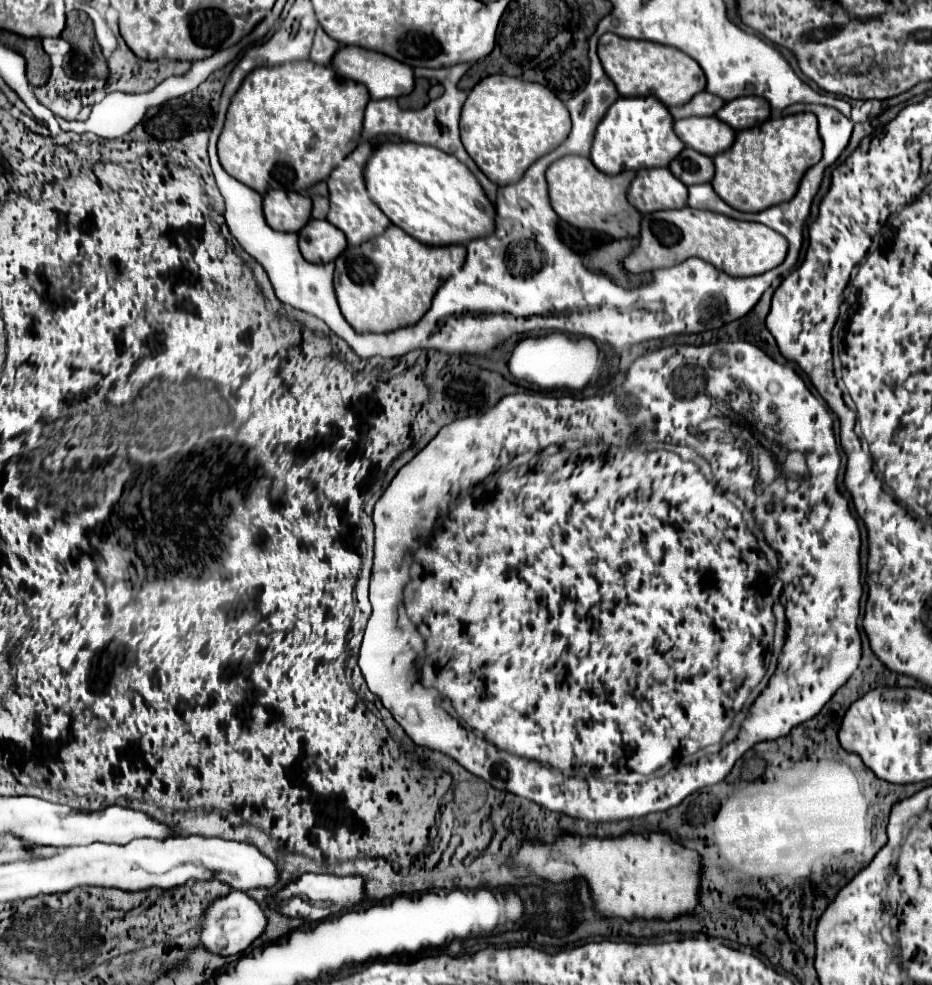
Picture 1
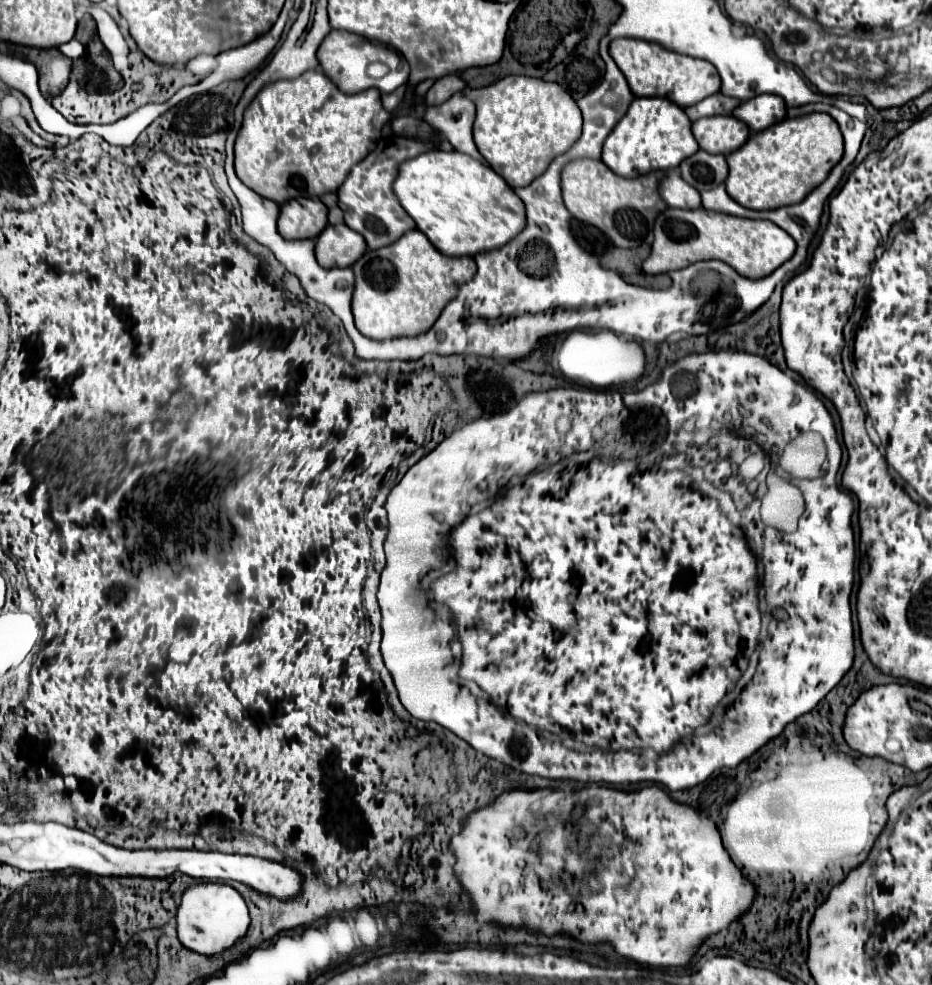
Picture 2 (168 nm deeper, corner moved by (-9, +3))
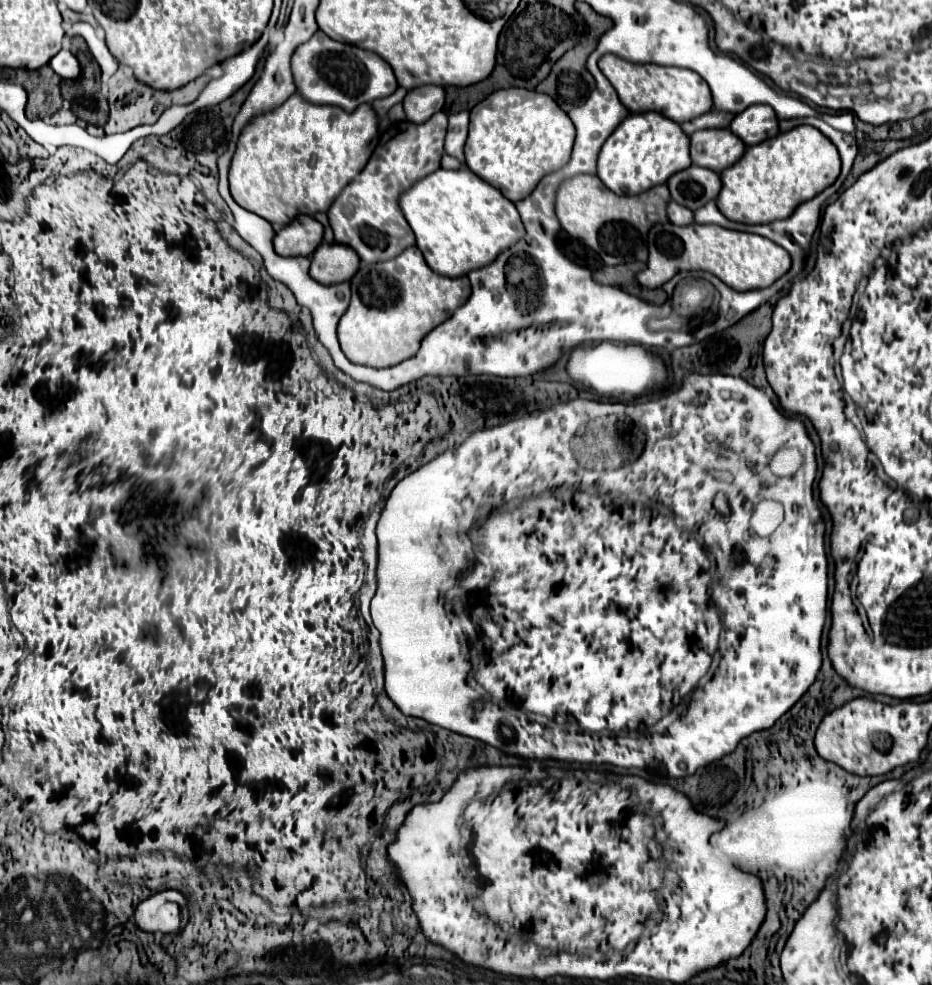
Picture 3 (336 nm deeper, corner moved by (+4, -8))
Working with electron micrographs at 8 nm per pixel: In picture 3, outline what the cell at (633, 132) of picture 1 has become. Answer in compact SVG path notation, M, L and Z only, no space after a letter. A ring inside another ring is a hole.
M641 112L629 114L607 138L599 152L597 176L615 194L633 196L657 184L665 184L673 172L685 170L687 166L691 166L689 136L681 126L659 112Z

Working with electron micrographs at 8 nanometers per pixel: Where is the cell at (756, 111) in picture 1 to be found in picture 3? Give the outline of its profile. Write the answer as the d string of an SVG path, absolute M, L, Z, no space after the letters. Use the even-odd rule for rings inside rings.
M755 104L737 114L731 122L731 132L737 134L747 146L759 144L767 138L777 136L779 126L777 126L777 116L773 108L765 104Z

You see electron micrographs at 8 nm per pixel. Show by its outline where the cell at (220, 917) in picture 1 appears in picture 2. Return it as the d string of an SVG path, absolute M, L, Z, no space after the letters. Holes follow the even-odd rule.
M198 881L190 885L182 895L180 907L176 909L176 931L180 943L202 955L214 955L232 947L242 935L246 935L248 925L250 915L244 899L234 887L220 881Z

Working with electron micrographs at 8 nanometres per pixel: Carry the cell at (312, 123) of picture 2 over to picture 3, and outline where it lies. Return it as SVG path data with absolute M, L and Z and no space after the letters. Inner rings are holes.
M291 94L273 112L265 112L249 120L243 128L237 150L229 166L229 188L233 200L271 224L285 226L299 214L313 216L315 212L327 212L333 198L361 172L367 164L377 136L377 114L371 104L361 104L353 112L345 112L337 106L319 106L307 102L301 94Z

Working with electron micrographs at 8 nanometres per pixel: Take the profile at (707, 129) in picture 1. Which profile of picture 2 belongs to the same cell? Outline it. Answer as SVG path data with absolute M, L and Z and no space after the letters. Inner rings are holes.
M730 115L704 117L692 125L692 131L700 149L722 155L740 149L750 135L748 125L744 125L744 121L738 121L736 117Z

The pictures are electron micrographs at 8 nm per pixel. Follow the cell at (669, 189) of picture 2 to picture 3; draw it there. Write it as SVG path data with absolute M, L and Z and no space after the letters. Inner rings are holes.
M669 202L667 216L677 226L685 226L685 224L693 222L693 212L689 208L681 208L681 204L673 204L673 202Z

